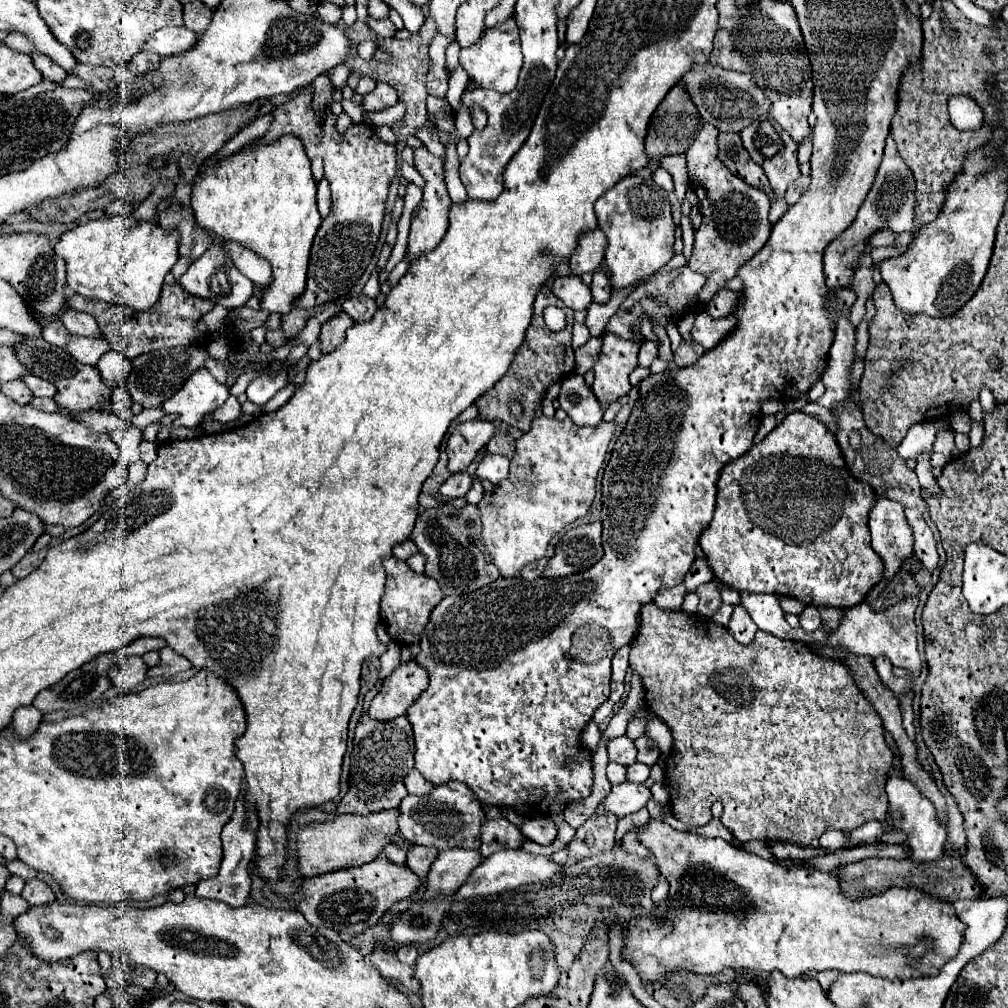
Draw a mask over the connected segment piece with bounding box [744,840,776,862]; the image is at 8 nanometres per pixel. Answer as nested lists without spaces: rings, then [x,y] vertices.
[[[756,840],[756,842],[744,842],[744,850],[748,850],[748,852],[754,852],[754,854],[758,854],[758,856],[766,858],[766,860],[772,860],[772,862],[776,862],[776,858],[774,858],[774,856],[768,852],[766,844],[768,844],[768,842],[760,842],[760,840]]]

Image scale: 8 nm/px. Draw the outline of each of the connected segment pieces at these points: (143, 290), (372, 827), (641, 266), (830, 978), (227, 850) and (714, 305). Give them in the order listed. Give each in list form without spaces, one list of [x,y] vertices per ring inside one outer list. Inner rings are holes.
[[[106,216],[100,220],[80,224],[60,236],[58,244],[54,246],[54,252],[66,260],[70,290],[90,300],[124,304],[138,312],[146,312],[156,304],[156,300],[160,298],[164,276],[172,270],[172,266],[178,262],[180,256],[176,232],[164,232],[158,224],[152,222],[136,222],[132,216]]]
[[[388,810],[388,812],[374,812],[372,816],[338,816],[330,822],[306,824],[298,832],[298,874],[302,878],[312,878],[312,876],[336,872],[336,870],[342,870],[342,868],[358,868],[362,864],[372,862],[382,852],[382,848],[390,842],[388,836],[396,834],[396,830],[398,830],[396,818],[398,818],[398,810]],[[364,836],[368,836],[366,842],[362,840]]]
[[[630,174],[596,200],[598,228],[608,238],[606,266],[612,274],[612,288],[626,288],[640,278],[652,276],[674,256],[674,222],[668,194],[650,178]]]
[[[824,970],[824,972],[810,972],[810,976],[812,978],[816,978],[818,982],[820,982],[820,986],[824,988],[824,990],[828,990],[830,988],[830,984],[836,980],[836,976],[838,976],[840,972],[836,972],[836,970]]]
[[[246,790],[236,800],[236,812],[232,814],[230,822],[222,830],[222,842],[224,842],[224,860],[220,866],[218,876],[200,880],[196,884],[196,896],[200,898],[212,898],[226,902],[230,906],[244,906],[248,892],[250,892],[250,874],[248,874],[248,864],[254,858],[256,852],[256,830],[258,830],[258,810],[248,808],[250,804],[246,802]]]
[[[720,290],[712,296],[712,300],[706,304],[708,306],[708,314],[710,318],[718,320],[718,318],[724,318],[724,316],[730,316],[732,314],[732,306],[736,306],[736,300],[738,300],[738,294],[740,292],[730,292],[730,290]]]

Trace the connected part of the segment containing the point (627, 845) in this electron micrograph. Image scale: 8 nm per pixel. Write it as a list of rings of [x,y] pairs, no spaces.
[[[626,832],[626,836],[624,836],[624,850],[632,852],[632,854],[638,854],[642,858],[648,856],[648,850],[644,850],[644,846],[636,840],[634,832]]]

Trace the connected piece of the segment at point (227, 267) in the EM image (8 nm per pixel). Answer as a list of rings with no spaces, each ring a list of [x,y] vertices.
[[[208,248],[196,262],[192,262],[192,266],[186,270],[186,274],[178,280],[178,284],[182,286],[182,290],[186,294],[218,302],[230,310],[244,306],[246,300],[254,294],[252,280],[248,280],[244,274],[240,274],[238,268],[234,268],[232,262],[224,256],[224,252],[220,252],[220,248]]]

